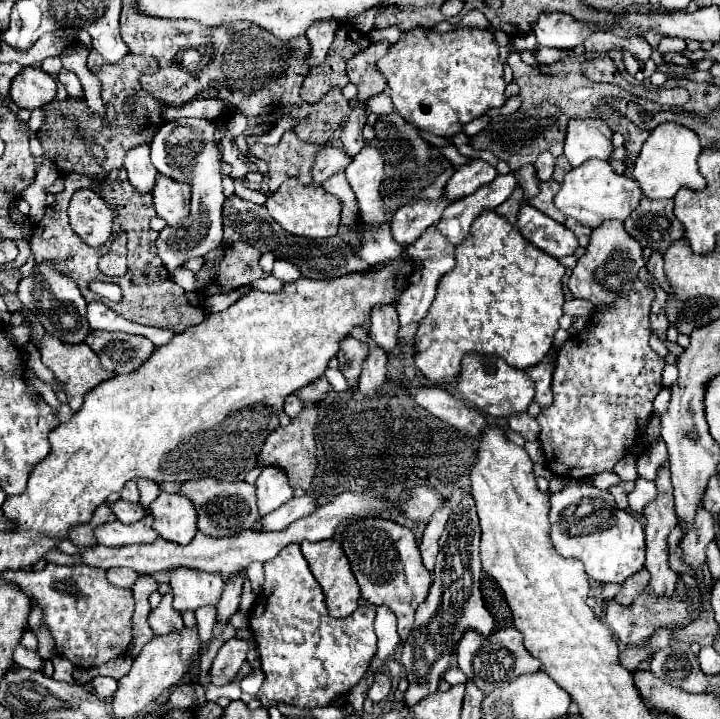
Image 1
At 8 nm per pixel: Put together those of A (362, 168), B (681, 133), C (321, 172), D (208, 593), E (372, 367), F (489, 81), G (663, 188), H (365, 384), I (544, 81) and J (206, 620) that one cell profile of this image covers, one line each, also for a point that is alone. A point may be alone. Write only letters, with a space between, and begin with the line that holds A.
A
B G
C
D
E H
F
I
J

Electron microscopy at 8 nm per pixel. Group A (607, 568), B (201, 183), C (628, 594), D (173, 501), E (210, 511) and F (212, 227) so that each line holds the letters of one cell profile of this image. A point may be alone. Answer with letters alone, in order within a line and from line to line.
A
B F
C
D
E

